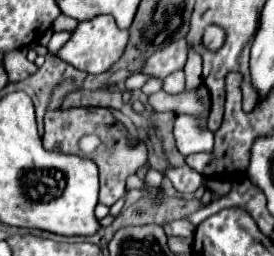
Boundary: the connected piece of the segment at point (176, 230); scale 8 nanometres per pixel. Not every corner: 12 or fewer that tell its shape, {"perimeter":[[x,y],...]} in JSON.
{"perimeter":[[186,220],[162,226],[166,236],[192,238],[194,226]]}

